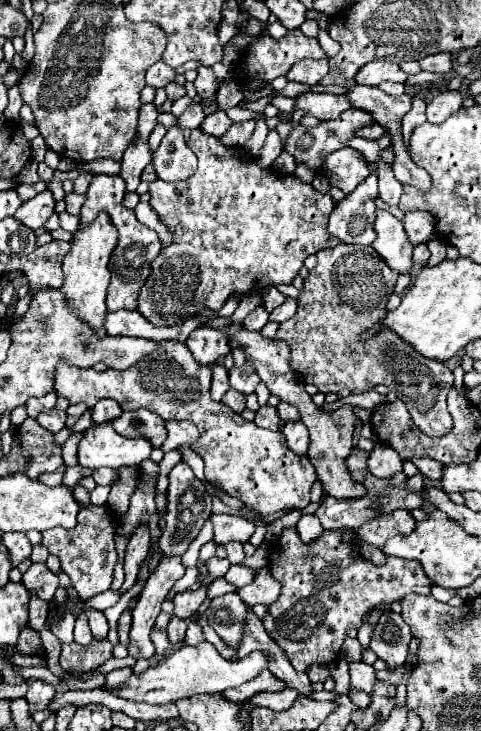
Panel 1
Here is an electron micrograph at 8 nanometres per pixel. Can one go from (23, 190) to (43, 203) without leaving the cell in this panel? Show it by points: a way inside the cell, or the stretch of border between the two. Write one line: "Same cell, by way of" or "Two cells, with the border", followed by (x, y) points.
Two cells, with the border (23, 203), (27, 202), (28, 200), (31, 200), (32, 198), (34, 198), (34, 196), (37, 196), (38, 194), (45, 192), (47, 189)

